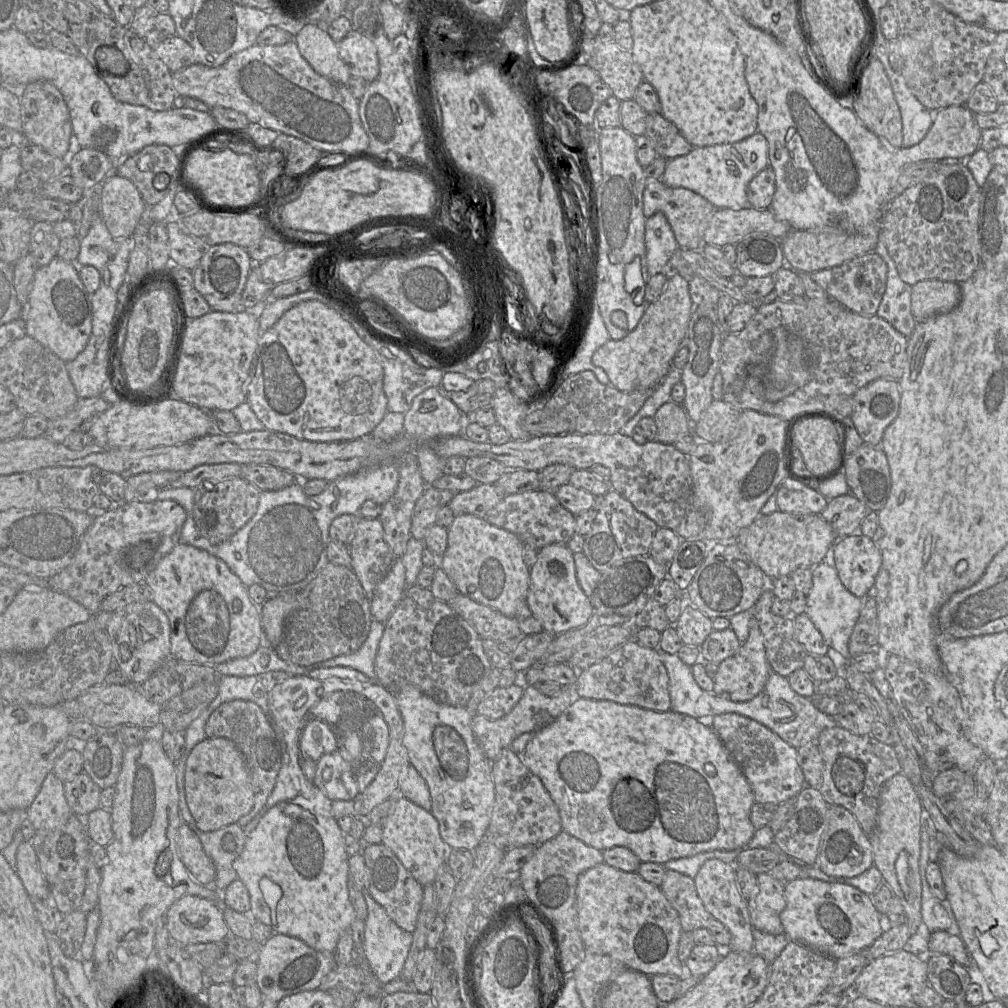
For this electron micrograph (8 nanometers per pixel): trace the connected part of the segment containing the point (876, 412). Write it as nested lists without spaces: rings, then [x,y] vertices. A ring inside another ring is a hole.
[[[878,378],[856,391],[853,399],[852,424],[864,444],[880,446],[885,429],[899,412],[898,381]]]

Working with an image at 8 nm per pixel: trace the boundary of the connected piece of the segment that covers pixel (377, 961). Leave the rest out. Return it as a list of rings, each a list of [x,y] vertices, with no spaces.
[[[362,891],[367,904],[368,915],[365,919],[364,952],[368,964],[382,985],[400,977],[412,943],[412,933],[400,928],[371,896]]]

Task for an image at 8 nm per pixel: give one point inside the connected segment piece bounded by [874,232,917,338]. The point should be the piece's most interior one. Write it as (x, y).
(895, 307)

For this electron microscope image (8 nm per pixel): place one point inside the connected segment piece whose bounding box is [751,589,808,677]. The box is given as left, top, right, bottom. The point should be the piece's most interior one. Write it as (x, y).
(785, 654)

